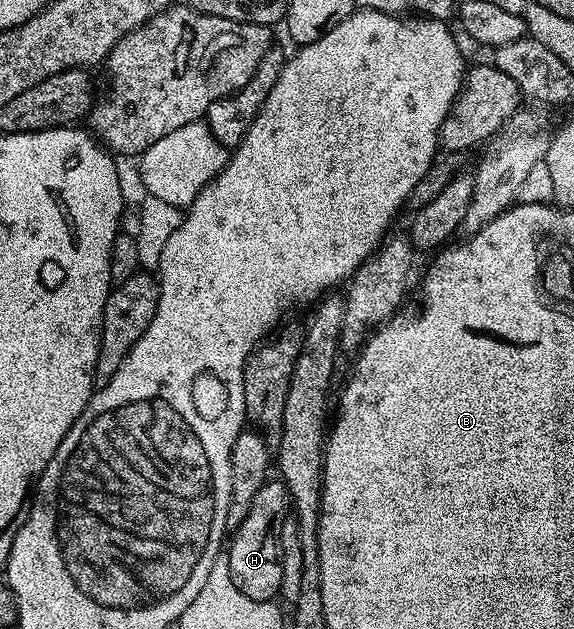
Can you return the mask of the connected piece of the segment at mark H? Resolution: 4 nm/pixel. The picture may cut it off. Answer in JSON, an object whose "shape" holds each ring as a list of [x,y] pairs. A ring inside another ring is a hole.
{"shape":[[[278,477],[269,478],[258,489],[250,510],[242,517],[242,525],[231,532],[226,547],[230,577],[246,597],[254,601],[272,601],[280,594],[282,585],[282,561],[280,560],[280,534],[282,521],[289,518],[290,504],[286,485]],[[232,543],[232,544],[231,544]]]}

